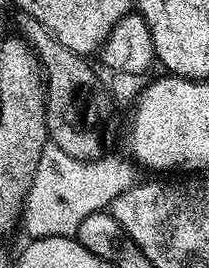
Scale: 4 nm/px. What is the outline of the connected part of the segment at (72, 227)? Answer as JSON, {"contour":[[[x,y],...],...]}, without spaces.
{"contour":[[[47,141],[44,152],[40,152],[40,164],[36,176],[32,176],[32,188],[28,188],[26,203],[22,209],[21,229],[26,229],[26,238],[47,238],[77,235],[80,224],[92,212],[106,210],[128,188],[136,185],[136,166],[133,161],[122,158],[99,157],[97,160],[73,158],[56,143]]]}

